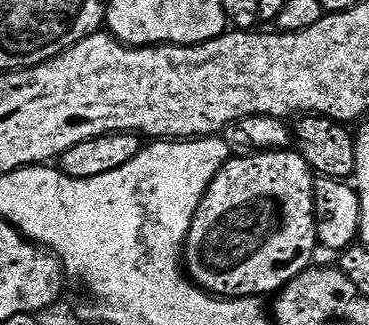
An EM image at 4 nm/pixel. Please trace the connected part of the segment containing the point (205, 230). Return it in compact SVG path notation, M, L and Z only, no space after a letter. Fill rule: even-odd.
M283 149L281 151L260 151L231 158L225 163L218 176L212 180L202 192L202 199L198 202L196 213L190 222L190 228L186 234L184 244L184 270L191 280L203 291L215 296L227 299L249 299L251 297L263 297L262 295L273 296L275 293L286 287L297 275L301 275L315 262L314 251L319 250L318 234L316 233L316 221L314 220L314 180L315 172L310 170L310 166L304 161L304 157L299 155L297 150Z

